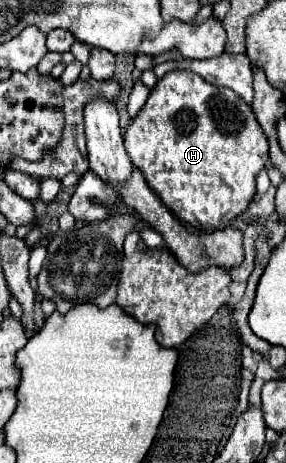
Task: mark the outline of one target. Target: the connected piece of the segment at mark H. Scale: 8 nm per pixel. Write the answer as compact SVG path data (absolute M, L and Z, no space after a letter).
M169 71L155 83L145 107L125 131L125 149L165 207L177 219L203 231L231 225L249 207L255 195L255 177L269 159L267 137L253 119L251 107L231 89L211 85L191 71Z

